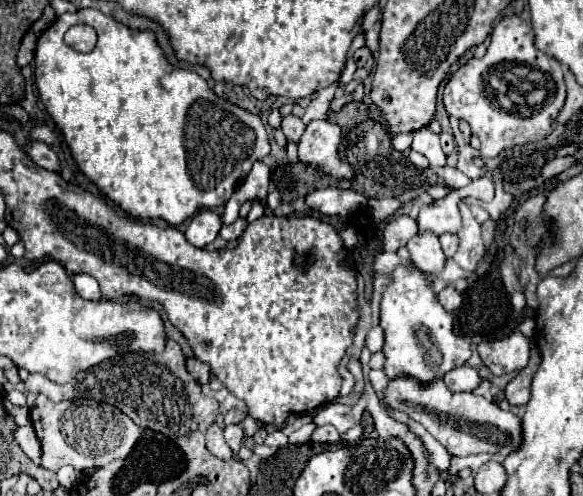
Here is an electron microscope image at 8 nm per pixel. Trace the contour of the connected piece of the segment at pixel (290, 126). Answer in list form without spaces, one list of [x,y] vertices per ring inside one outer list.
[[[294,115],[282,117],[282,131],[284,131],[284,135],[286,135],[288,141],[298,143],[300,137],[302,137],[302,133],[304,133],[304,129],[306,129],[306,125],[302,123],[300,117],[294,117]]]

